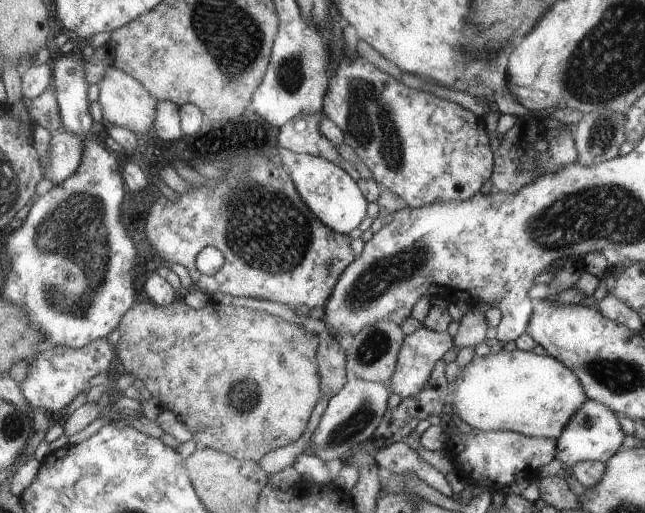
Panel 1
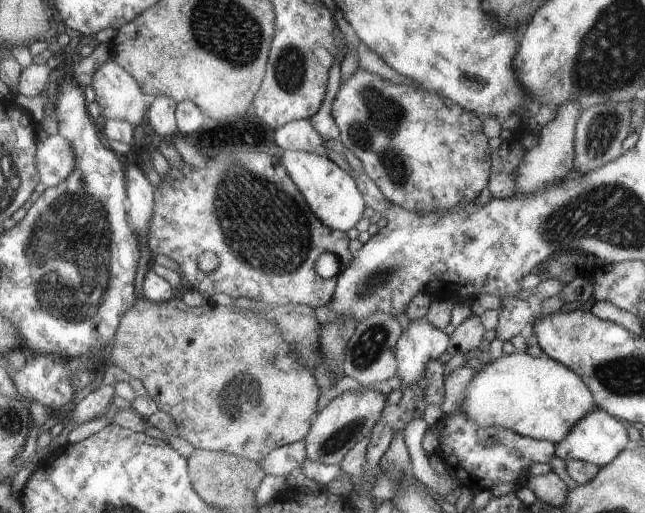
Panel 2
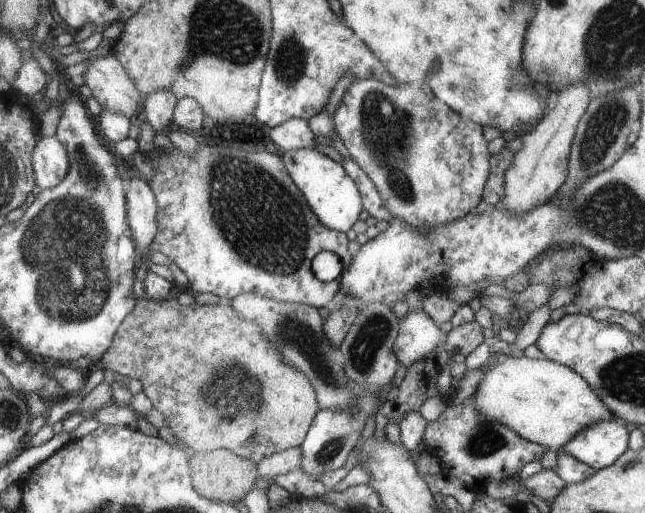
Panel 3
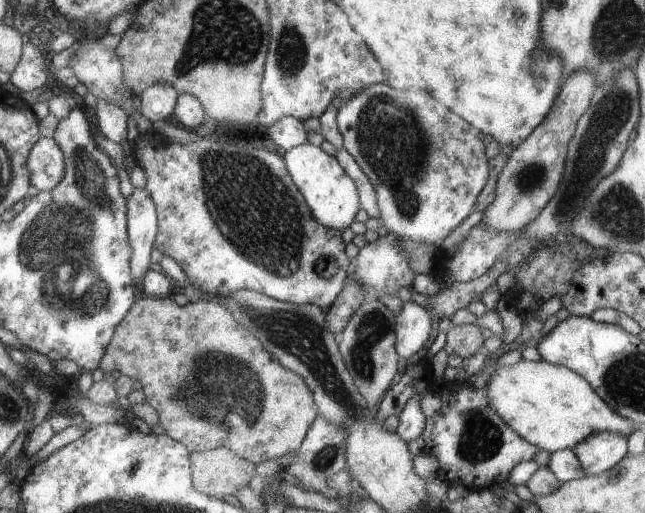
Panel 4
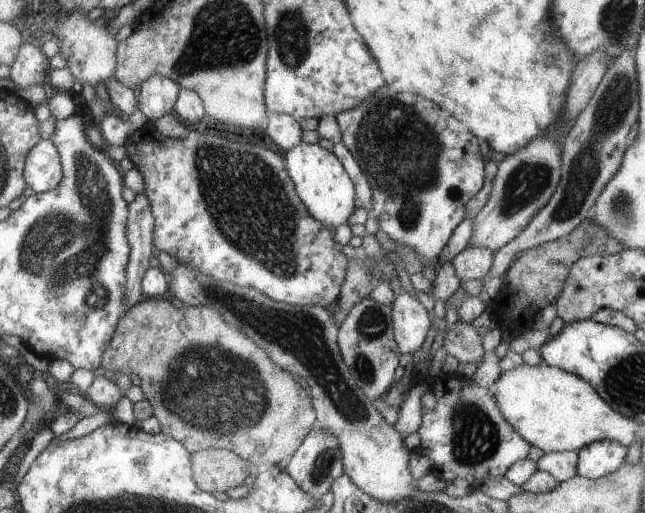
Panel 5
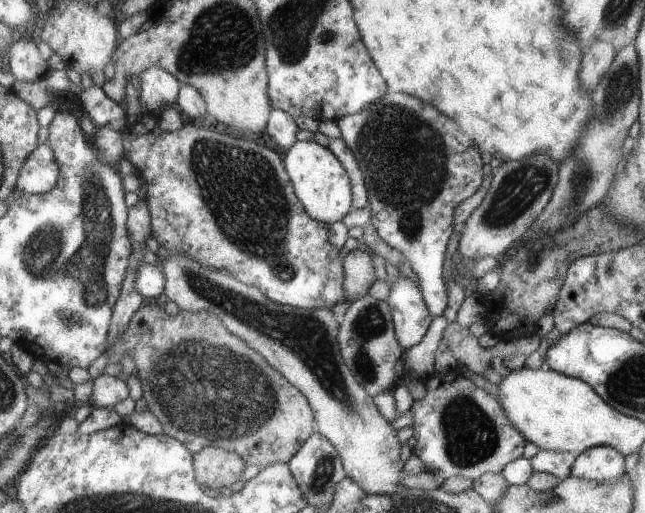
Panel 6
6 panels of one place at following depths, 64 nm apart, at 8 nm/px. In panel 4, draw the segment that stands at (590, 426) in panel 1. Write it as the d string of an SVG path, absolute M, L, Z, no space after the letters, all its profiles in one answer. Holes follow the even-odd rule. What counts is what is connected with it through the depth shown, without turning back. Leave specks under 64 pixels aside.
M601 432L591 436L589 440L583 440L573 450L577 452L579 462L585 468L585 474L601 476L603 472L617 468L617 464L621 464L621 460L629 456L627 440L629 438L615 432Z

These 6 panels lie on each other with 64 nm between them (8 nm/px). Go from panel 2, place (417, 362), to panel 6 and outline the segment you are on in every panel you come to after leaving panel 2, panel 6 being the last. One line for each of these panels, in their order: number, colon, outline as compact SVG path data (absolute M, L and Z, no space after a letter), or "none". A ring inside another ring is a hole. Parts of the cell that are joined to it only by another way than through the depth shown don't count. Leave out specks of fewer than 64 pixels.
3: M413 310L407 312L407 316L399 322L401 324L401 334L397 338L397 358L409 370L409 366L425 360L427 356L435 356L439 346L445 348L447 334L439 328L429 314L423 310Z
4: M403 302L397 314L397 352L403 360L427 348L433 332L433 316L415 302Z
5: M401 288L393 300L393 326L397 330L397 346L403 354L421 350L427 340L433 316L425 308L423 296L413 296Z
6: M399 276L391 288L383 290L383 298L393 310L397 340L401 342L403 350L409 352L413 346L423 342L435 320L425 304L425 294L405 276Z

